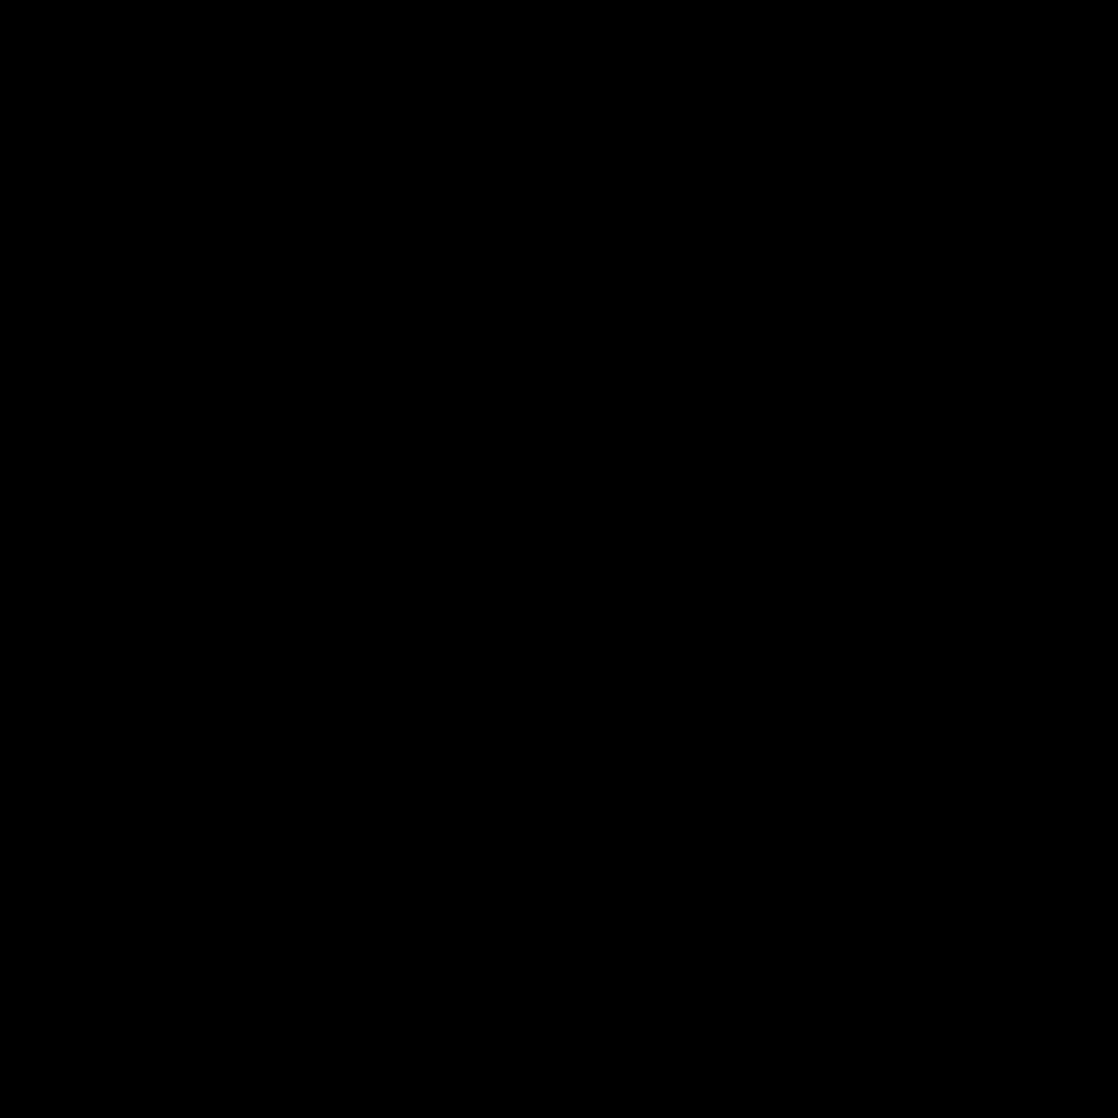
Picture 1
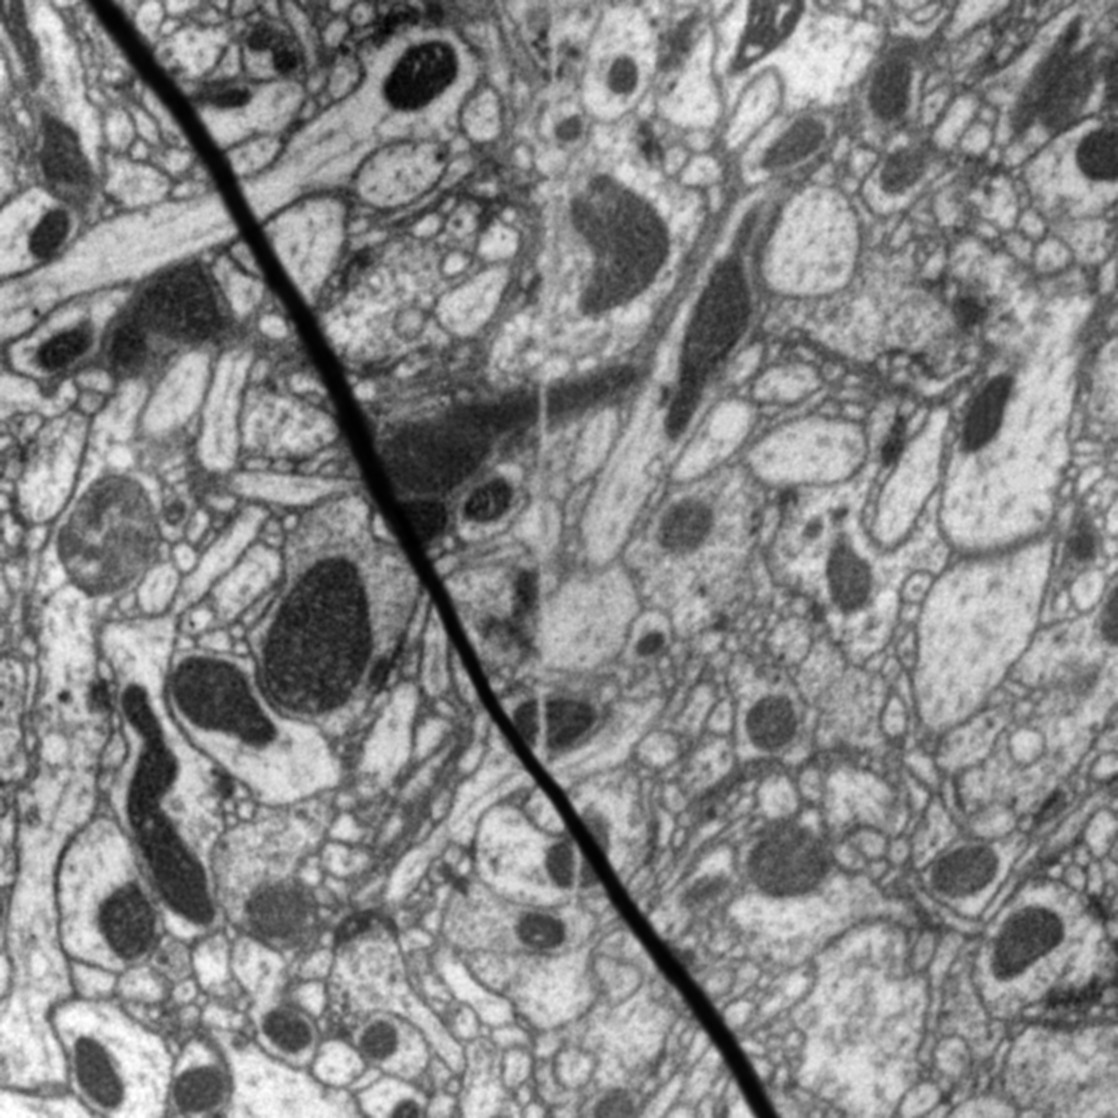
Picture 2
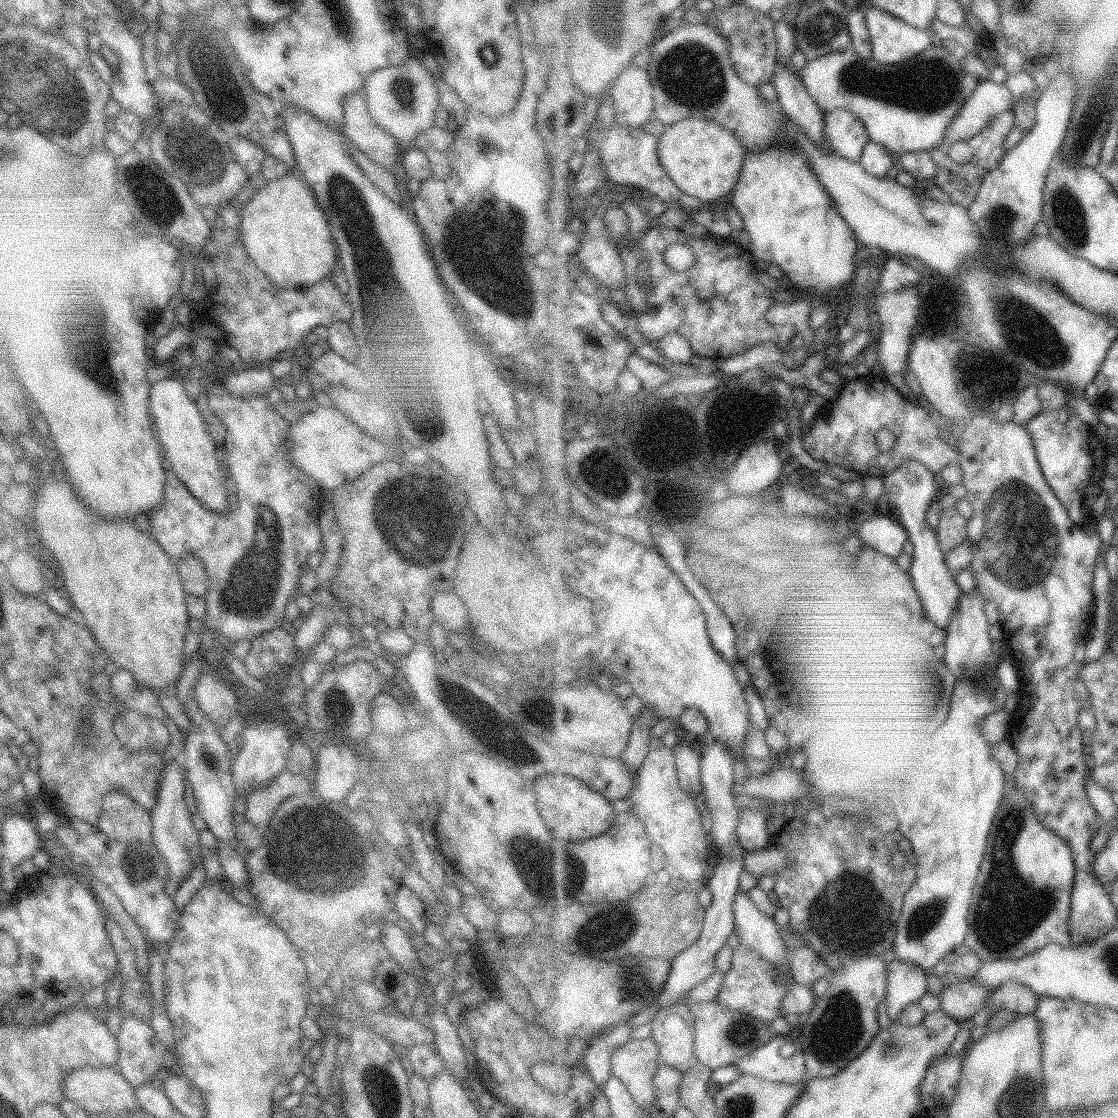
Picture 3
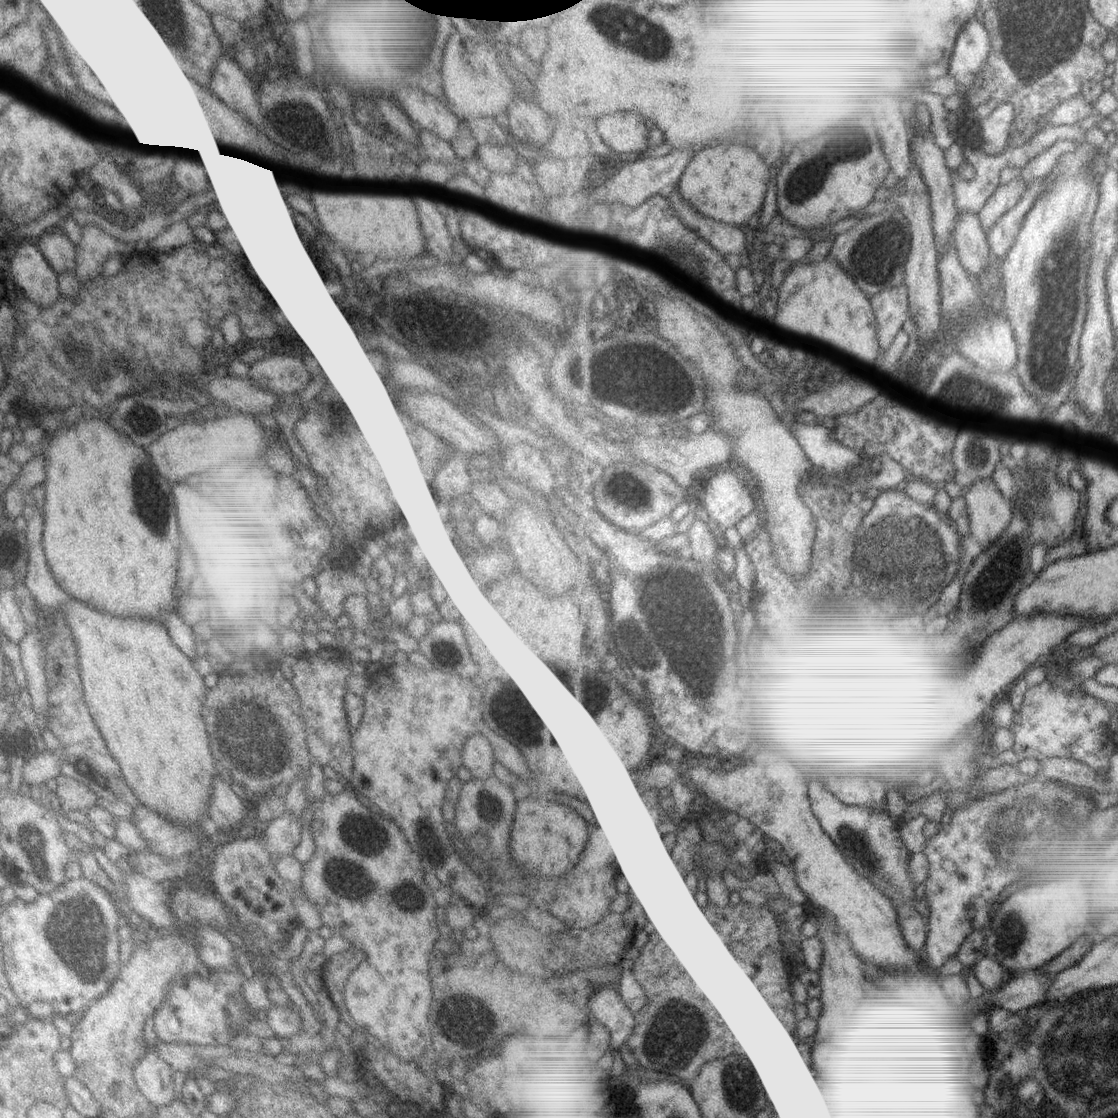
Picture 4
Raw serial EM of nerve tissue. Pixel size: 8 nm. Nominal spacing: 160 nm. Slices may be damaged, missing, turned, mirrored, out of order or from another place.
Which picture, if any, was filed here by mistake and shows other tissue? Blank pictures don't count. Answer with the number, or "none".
none

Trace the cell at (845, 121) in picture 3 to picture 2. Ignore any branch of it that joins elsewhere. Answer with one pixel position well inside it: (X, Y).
(249, 158)

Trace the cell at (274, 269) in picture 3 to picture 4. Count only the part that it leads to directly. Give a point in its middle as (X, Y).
(358, 202)

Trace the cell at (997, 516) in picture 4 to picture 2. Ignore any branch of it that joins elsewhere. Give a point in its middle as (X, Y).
(159, 584)

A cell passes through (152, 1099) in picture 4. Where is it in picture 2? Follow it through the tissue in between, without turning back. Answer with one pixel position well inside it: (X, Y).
(923, 1099)

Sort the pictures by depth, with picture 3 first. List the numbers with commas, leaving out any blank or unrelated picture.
3, 2, 4

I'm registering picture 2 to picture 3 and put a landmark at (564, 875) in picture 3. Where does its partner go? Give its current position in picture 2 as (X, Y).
(571, 864)

